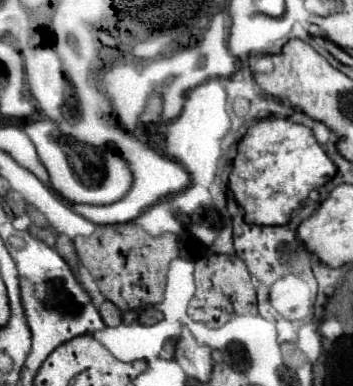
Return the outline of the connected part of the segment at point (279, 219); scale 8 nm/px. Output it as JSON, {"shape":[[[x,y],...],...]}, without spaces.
{"shape":[[[267,117],[251,125],[239,141],[229,189],[233,191],[235,201],[243,207],[247,223],[281,225],[289,221],[291,211],[309,195],[309,191],[321,187],[335,175],[335,171],[333,161],[319,147],[309,127],[287,119]]]}

